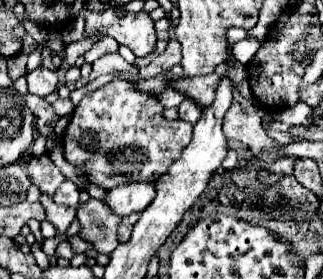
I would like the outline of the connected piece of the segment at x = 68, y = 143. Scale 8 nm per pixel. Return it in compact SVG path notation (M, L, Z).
M113 76L113 80L89 94L83 96L79 106L73 112L73 118L65 130L63 136L63 152L65 158L79 166L83 172L87 172L87 178L91 184L101 186L105 190L111 190L115 186L123 186L129 182L153 182L157 180L169 164L181 156L183 148L189 144L193 134L193 124L189 122L169 122L163 116L161 102L147 92L141 92L133 82L127 82L119 76Z

